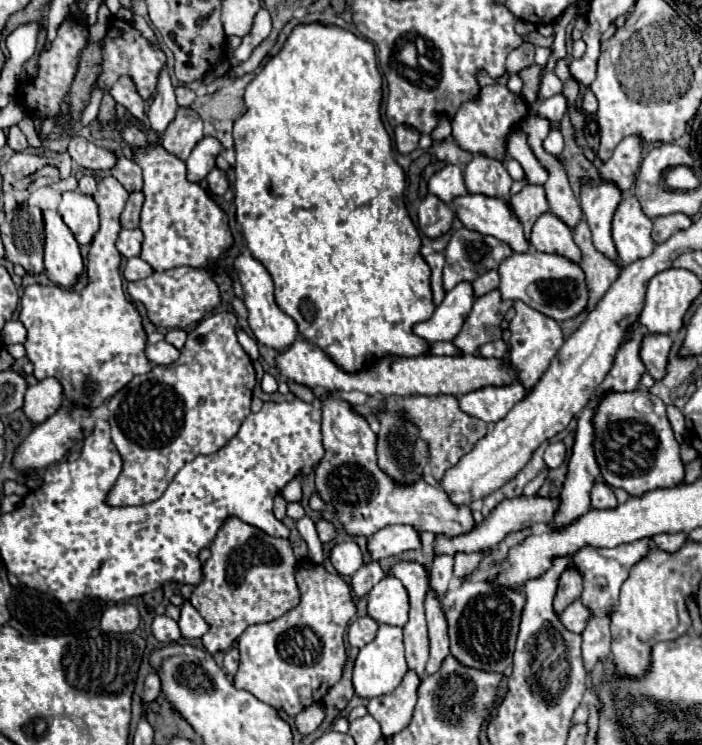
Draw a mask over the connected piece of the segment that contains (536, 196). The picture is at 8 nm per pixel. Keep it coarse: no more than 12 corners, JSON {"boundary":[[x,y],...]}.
{"boundary":[[526,185],[510,197],[510,207],[524,227],[526,239],[532,223],[548,201],[544,187]]}

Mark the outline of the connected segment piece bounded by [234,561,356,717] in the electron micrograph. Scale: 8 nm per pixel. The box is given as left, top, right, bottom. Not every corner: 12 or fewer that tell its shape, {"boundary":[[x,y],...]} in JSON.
{"boundary":[[300,561],[302,597],[238,637],[238,689],[292,717],[346,665],[356,615],[326,561]]}

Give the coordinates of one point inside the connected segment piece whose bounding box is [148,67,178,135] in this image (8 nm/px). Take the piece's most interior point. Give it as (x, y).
(163, 110)

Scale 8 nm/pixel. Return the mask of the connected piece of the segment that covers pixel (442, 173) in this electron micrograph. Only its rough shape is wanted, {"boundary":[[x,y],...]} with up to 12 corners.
{"boundary":[[446,165],[428,181],[430,195],[446,205],[466,195],[464,173]]}

